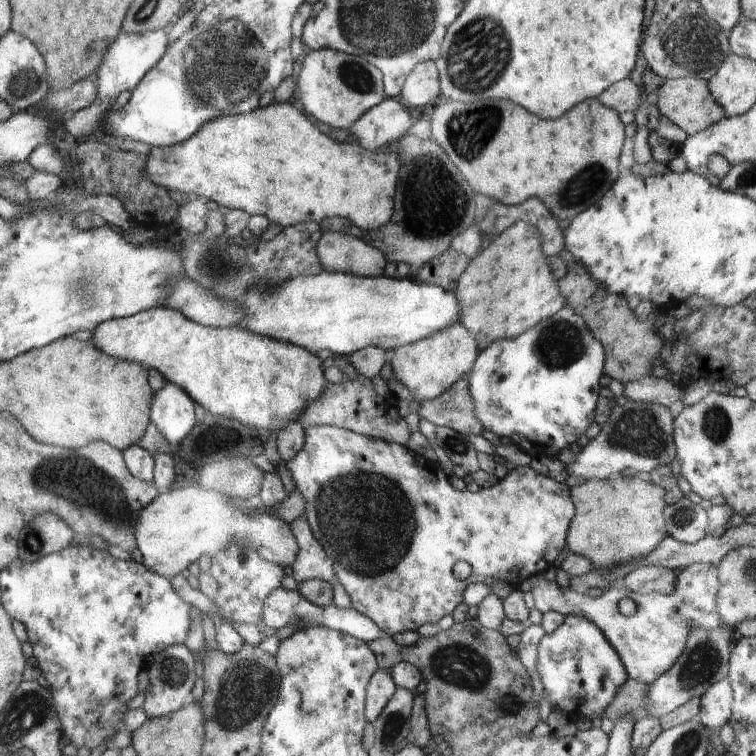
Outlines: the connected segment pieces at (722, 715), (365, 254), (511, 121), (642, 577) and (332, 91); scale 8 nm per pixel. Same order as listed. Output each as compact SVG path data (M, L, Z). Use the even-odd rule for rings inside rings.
M728 678L718 681L700 699L701 709L696 720L711 729L720 729L728 724L733 701L733 690Z
M340 231L322 233L317 253L322 266L330 273L380 277L386 268L386 258L380 249Z
M448 100L434 108L430 120L430 136L444 148L444 152L450 156L474 192L490 198L498 196L494 200L512 205L524 202L528 196L538 196L542 202L546 202L546 206L550 206L552 214L564 220L577 217L588 206L596 204L616 182L618 156L624 142L624 124L620 122L618 113L600 100L586 100L558 120L542 120L538 116L532 116L510 100Z
M643 566L632 569L625 577L625 588L645 595L660 593L667 595L676 589L677 576L666 567Z
M331 48L310 52L297 69L296 81L296 100L302 102L310 116L347 131L367 110L387 98L378 68L362 60L360 55L349 55Z

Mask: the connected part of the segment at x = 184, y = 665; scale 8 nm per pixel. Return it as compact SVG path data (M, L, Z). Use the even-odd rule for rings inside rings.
M185 644L168 646L161 653L156 654L148 664L148 688L146 688L144 701L144 714L147 718L161 718L172 713L177 713L184 707L186 696L190 694L194 682L196 682L196 672L194 672L194 658L192 652L186 648Z

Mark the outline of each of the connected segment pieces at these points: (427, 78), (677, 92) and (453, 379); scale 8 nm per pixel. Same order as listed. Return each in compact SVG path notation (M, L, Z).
M422 62L422 66L413 69L414 74L405 78L400 96L410 106L426 106L440 94L438 70L434 62Z
M701 78L665 79L658 88L657 107L661 116L677 124L688 135L701 133L726 117L724 107L717 102L709 89L709 82Z
M459 322L394 351L392 376L408 388L411 398L417 398L420 403L440 396L462 377L467 378L480 356L478 343Z

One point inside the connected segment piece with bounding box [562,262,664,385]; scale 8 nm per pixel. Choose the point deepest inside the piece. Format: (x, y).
(630, 344)

